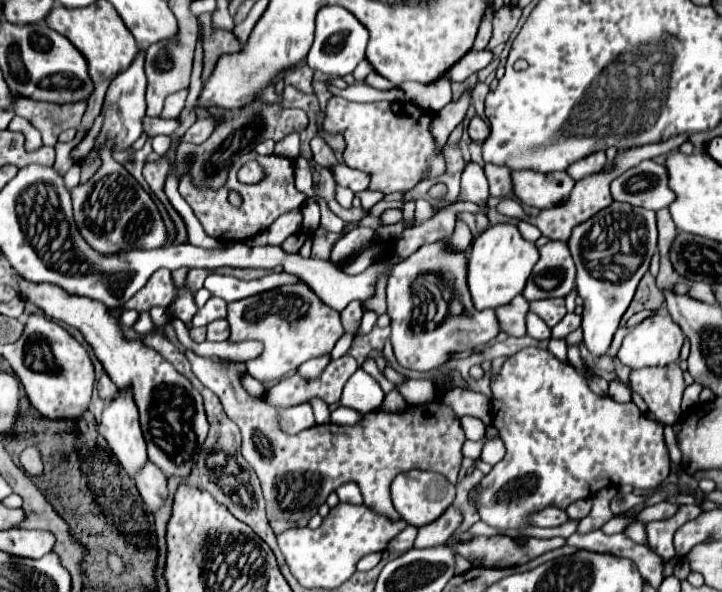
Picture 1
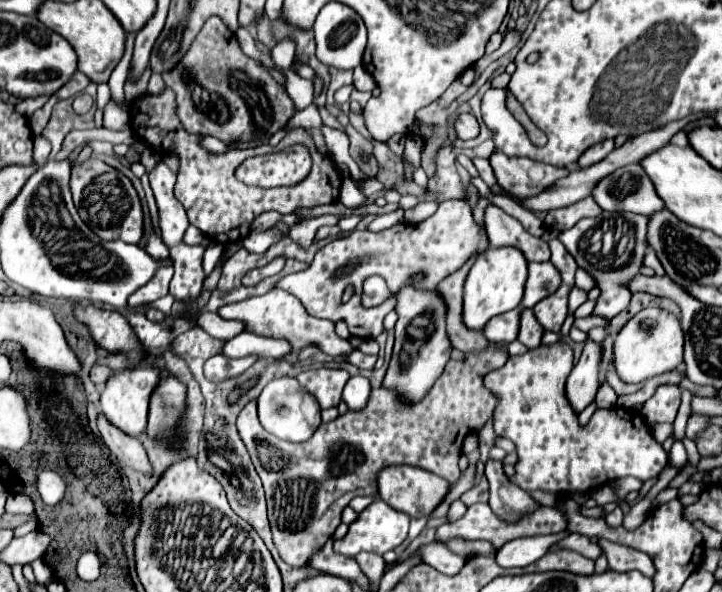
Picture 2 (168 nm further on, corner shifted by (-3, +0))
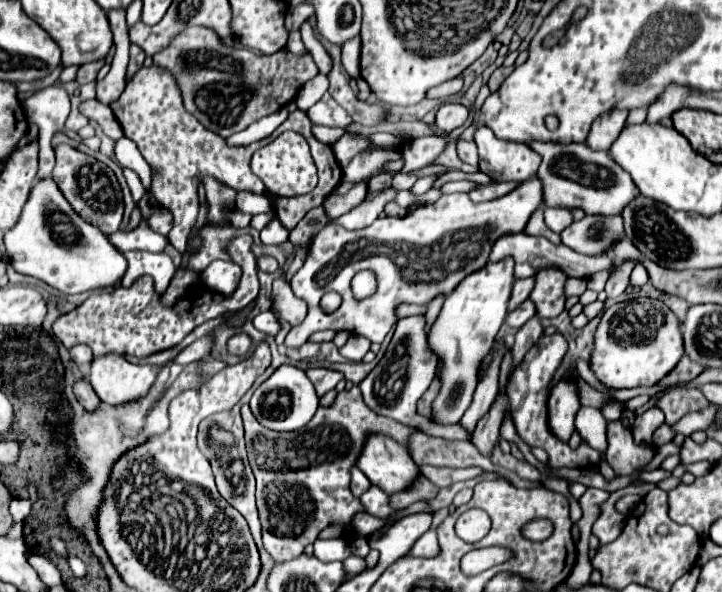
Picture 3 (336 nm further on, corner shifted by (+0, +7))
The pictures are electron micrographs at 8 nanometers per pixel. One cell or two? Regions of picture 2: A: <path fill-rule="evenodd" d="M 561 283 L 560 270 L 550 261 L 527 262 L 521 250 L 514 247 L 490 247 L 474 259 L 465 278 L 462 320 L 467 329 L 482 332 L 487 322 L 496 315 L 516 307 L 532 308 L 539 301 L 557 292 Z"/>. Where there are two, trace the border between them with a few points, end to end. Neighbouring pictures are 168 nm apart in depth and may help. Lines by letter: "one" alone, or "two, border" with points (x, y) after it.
A: two, border (528, 262), (526, 281), (520, 305)

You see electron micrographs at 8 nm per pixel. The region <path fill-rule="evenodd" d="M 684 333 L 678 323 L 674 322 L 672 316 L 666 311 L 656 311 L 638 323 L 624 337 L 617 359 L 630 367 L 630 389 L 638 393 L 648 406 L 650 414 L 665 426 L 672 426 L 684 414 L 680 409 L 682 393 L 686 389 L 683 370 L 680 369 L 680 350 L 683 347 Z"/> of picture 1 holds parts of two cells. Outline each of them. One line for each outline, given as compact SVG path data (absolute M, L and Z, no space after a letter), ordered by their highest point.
M656 311L654 315L647 317L627 333L620 345L620 349L618 349L617 359L630 369L664 366L669 363L679 362L678 357L680 357L684 337L682 328L673 321L668 312Z
M679 362L669 363L664 366L651 366L630 370L630 389L640 395L648 406L647 411L650 411L650 414L654 415L665 426L674 425L684 415L682 409L680 409L680 404L683 398L682 393L687 386L682 378L682 371Z

